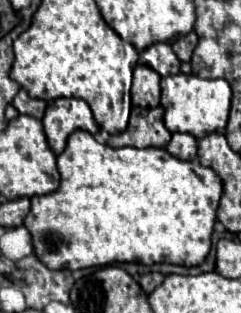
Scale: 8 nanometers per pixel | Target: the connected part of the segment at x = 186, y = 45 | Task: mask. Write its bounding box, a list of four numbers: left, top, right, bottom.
[172,32,198,62]

